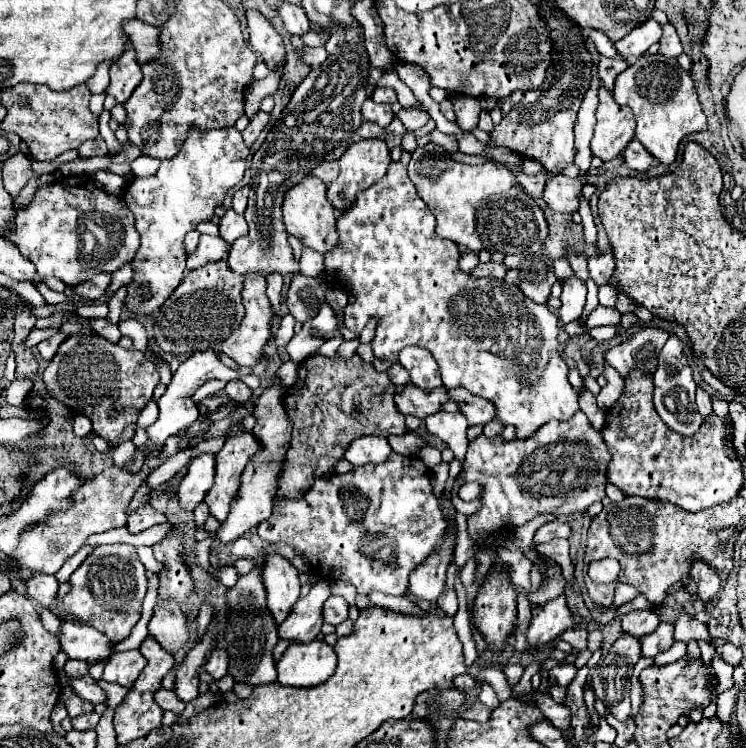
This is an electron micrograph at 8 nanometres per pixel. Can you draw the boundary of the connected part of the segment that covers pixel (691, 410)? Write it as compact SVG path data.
M671 335L665 343L665 347L659 353L659 365L655 371L655 393L653 393L653 403L661 419L673 429L679 431L681 435L693 435L703 417L697 411L695 405L695 379L693 379L693 369L685 357L685 343L677 337Z

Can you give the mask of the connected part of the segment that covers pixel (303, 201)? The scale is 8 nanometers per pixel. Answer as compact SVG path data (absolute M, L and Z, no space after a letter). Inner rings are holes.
M307 175L299 185L291 187L291 191L287 191L285 201L283 201L283 221L285 221L287 233L301 239L301 243L305 247L325 253L325 251L333 249L337 243L335 207L331 207L331 201L327 199L327 185L313 175Z

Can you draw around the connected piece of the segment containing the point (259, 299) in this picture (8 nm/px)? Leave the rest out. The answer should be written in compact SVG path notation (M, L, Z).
M247 275L243 287L243 305L245 305L245 319L241 327L225 339L221 351L227 353L237 365L253 367L261 355L263 347L271 337L271 305L265 295L265 277L261 275Z

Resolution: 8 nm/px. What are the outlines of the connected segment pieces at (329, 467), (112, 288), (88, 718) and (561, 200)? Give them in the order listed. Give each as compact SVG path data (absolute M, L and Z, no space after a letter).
M311 355L305 361L299 363L299 375L297 383L287 391L285 395L285 405L287 411L293 419L293 433L291 433L291 447L287 451L287 459L283 465L283 471L279 475L277 483L277 493L275 493L275 503L279 499L301 499L311 487L315 479L327 477L335 473L335 465L345 459L345 451L351 445L353 439L359 439L363 435L381 435L381 437L391 437L391 435L405 435L405 415L399 413L395 407L393 395L391 395L391 381L385 373L377 373L373 365L363 363L359 355L353 355L351 359L343 357L321 357L321 355Z
M125 263L119 271L111 273L111 285L107 289L107 295L113 295L119 287L125 287L127 283L131 283L131 279L133 279L133 265Z
M93 711L93 713L85 713L85 715L79 715L73 721L73 729L79 729L79 731L87 731L87 729L95 729L97 721L99 721L99 715Z
M589 173L575 179L559 175L545 185L543 199L559 213L575 213L579 209L579 193L583 189L583 179L589 179Z

